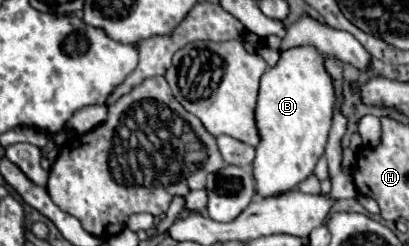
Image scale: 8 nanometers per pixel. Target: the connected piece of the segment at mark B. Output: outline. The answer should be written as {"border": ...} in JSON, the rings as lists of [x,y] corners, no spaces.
{"border":[[[294,47],[280,53],[276,67],[266,69],[260,79],[256,105],[256,127],[260,143],[252,163],[256,191],[262,197],[274,197],[294,191],[312,175],[320,155],[326,149],[328,131],[334,113],[334,87],[324,71],[322,55],[314,47]]]}

